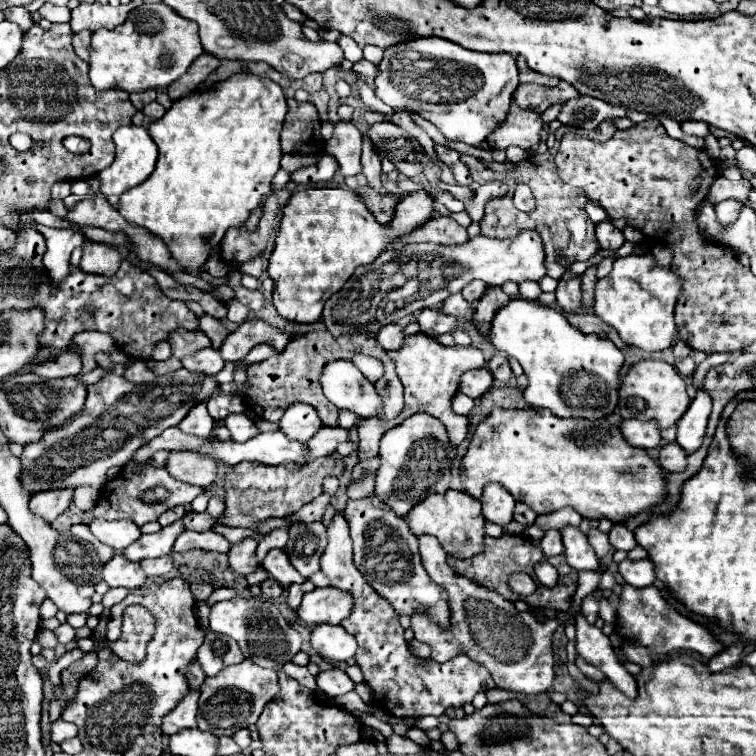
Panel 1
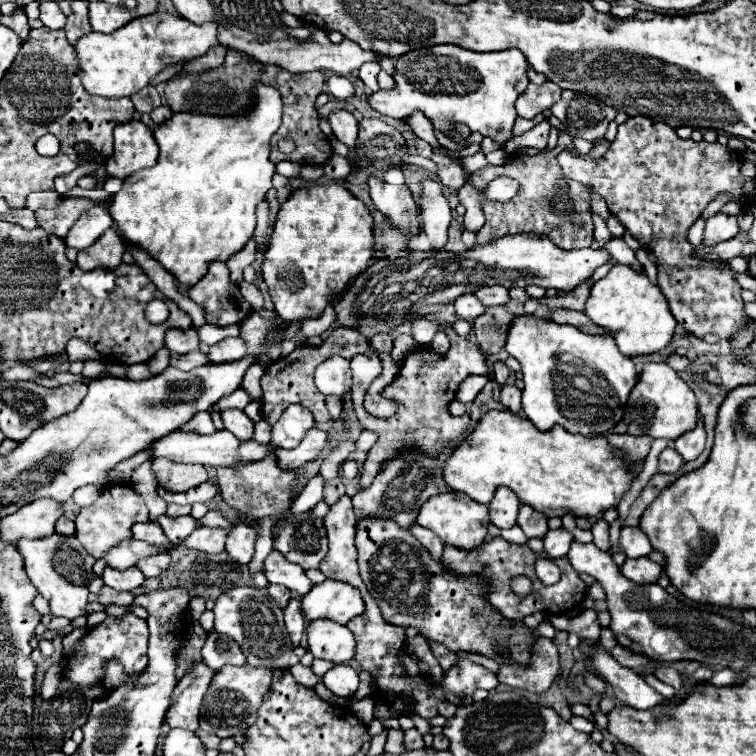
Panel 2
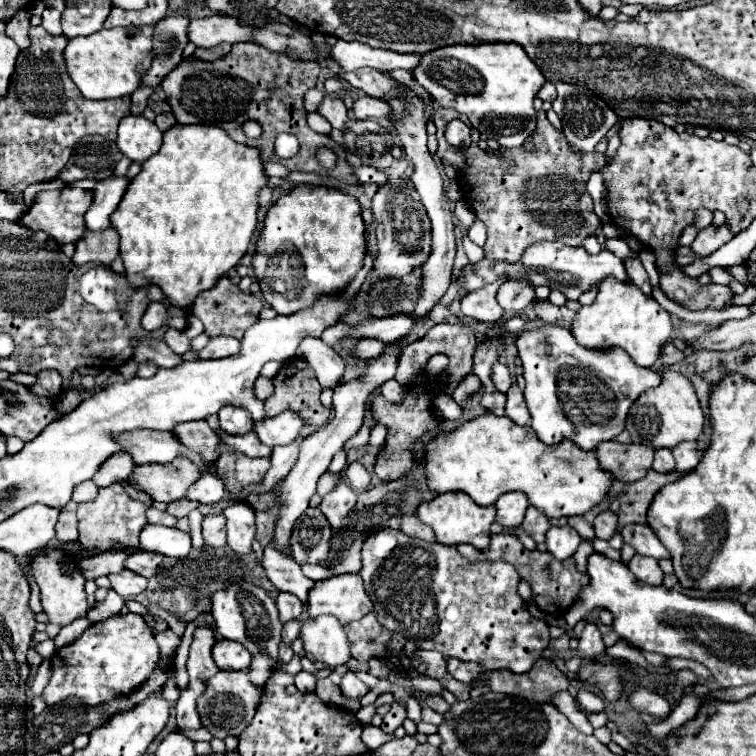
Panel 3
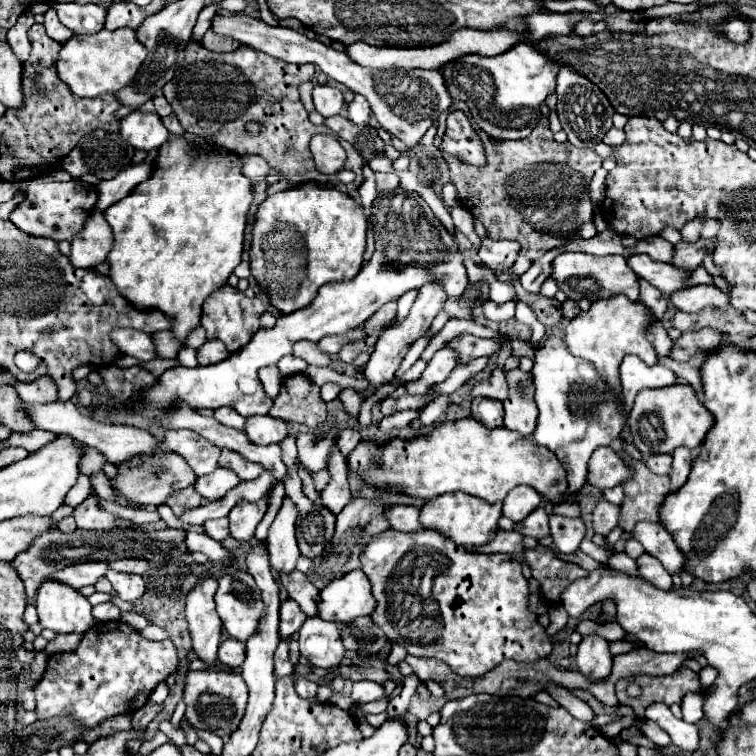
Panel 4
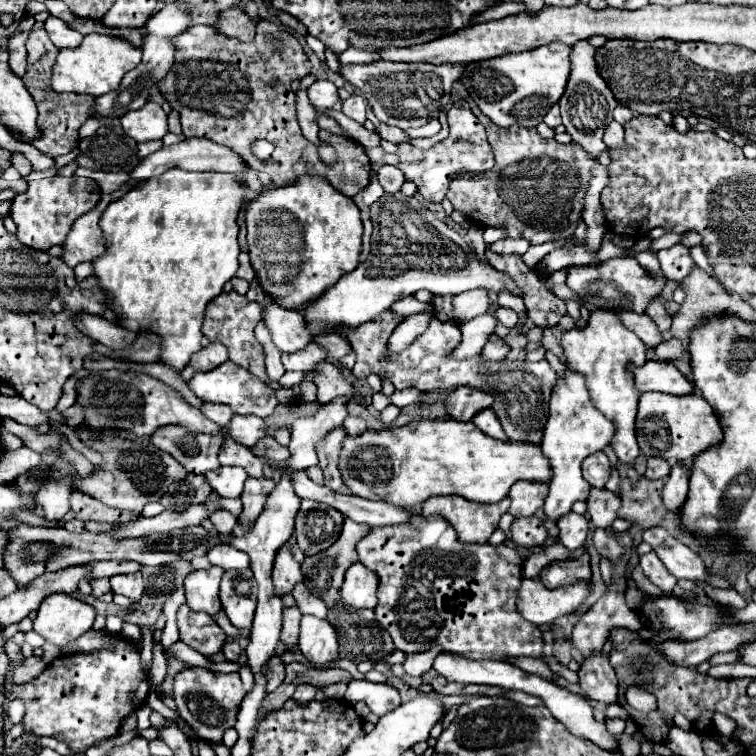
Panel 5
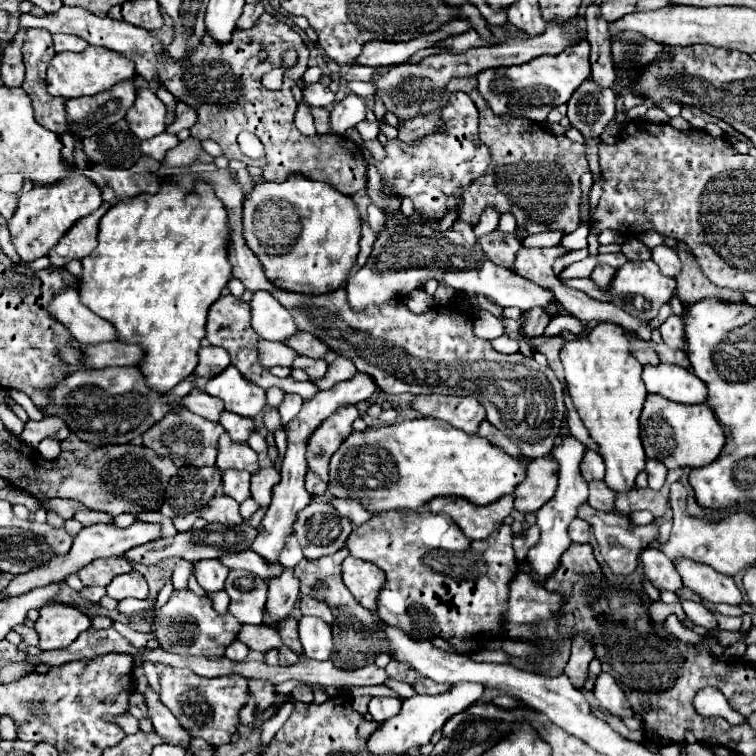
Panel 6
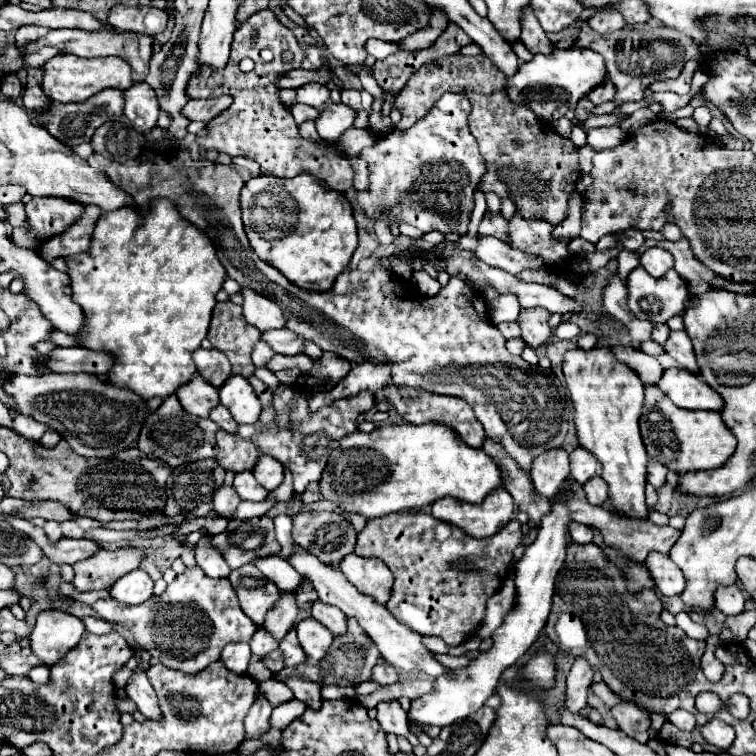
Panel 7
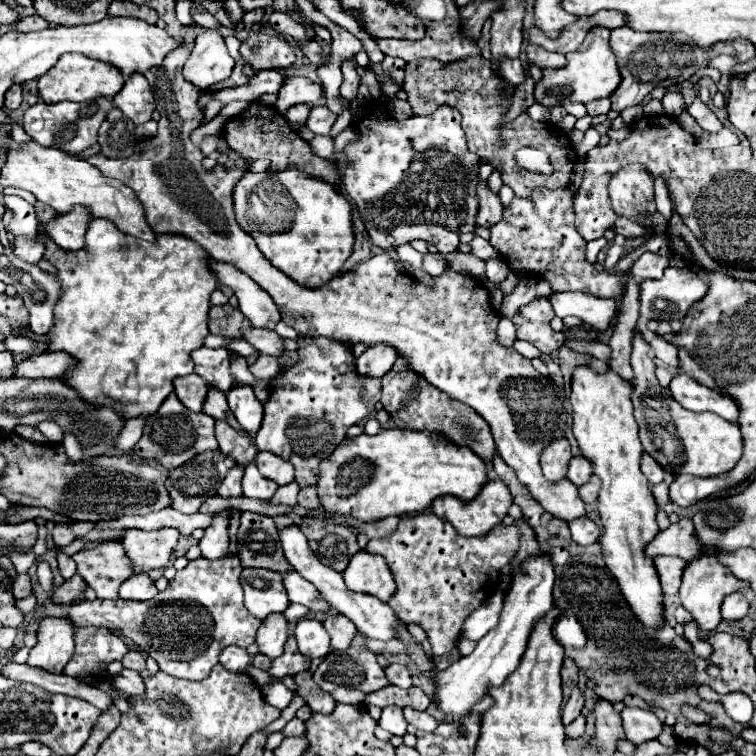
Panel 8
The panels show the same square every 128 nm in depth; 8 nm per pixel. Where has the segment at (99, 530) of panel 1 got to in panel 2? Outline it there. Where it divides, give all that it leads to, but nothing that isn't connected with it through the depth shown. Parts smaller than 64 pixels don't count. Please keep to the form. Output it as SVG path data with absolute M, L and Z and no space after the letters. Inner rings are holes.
M154 522L134 524L132 532L134 532L134 538L136 538L136 540L144 540L144 542L148 542L150 546L156 546L156 548L162 550L162 552L170 552L172 548L176 548L176 544L172 544L172 542L166 538L164 530L162 530L158 524L154 524Z

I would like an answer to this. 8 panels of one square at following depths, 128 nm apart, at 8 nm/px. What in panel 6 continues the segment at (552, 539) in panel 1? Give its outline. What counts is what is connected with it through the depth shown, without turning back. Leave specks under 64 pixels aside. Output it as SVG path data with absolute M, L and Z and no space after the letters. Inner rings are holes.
M580 518L572 520L568 532L570 532L572 542L576 542L576 544L586 544L590 540L590 524L584 522L584 520L580 520Z

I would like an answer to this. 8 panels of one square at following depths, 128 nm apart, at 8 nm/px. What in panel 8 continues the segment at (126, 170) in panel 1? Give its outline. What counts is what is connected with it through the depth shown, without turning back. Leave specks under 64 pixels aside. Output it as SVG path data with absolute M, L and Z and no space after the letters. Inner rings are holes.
M130 76L124 82L124 88L112 98L112 102L134 122L144 124L150 120L152 112L156 110L156 100L150 90L148 80L140 76Z

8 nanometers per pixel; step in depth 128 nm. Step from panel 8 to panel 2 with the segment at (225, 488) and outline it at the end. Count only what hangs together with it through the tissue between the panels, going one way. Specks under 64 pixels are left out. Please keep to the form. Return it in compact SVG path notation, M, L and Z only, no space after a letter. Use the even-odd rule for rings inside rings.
M196 528L182 544L200 552L208 554L220 554L224 552L224 540L226 540L226 530L224 528Z

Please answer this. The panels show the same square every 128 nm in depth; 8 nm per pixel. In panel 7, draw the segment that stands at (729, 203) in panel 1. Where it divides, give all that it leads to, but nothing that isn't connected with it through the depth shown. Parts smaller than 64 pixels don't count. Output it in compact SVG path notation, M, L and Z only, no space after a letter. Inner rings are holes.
M648 248L642 256L640 256L640 266L650 272L652 276L660 278L664 276L666 270L670 270L674 266L674 260L672 260L672 254L662 250L662 248Z

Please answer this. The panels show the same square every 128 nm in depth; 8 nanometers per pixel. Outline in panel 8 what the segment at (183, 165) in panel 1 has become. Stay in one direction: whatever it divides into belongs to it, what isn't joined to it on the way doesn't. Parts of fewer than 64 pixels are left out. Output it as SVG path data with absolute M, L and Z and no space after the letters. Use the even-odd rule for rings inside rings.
M4 196L4 204L12 210L8 232L14 236L36 238L42 236L46 258L58 268L62 294L54 306L54 324L48 332L44 352L66 352L76 360L76 366L62 376L62 380L76 390L82 400L100 406L98 398L106 396L122 406L116 406L118 416L124 420L138 416L152 416L160 404L174 390L172 380L186 376L194 370L190 352L204 344L208 336L208 310L210 294L216 290L216 276L208 270L208 252L186 236L160 234L156 242L142 241L122 234L110 220L96 218L86 232L84 256L68 256L60 246L42 234L34 216L34 208L20 196Z

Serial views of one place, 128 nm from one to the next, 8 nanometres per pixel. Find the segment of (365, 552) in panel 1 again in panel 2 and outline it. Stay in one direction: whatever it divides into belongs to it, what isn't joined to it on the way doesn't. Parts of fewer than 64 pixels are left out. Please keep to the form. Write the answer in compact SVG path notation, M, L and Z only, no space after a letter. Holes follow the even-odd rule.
M364 518L356 530L360 576L382 610L388 624L416 628L428 642L438 642L452 652L476 652L496 662L528 666L536 634L524 624L506 620L486 600L490 580L486 576L460 576L432 560L426 548L402 526L384 518ZM506 620L506 622L504 622ZM514 626L518 630L510 630ZM494 634L496 638L488 638Z

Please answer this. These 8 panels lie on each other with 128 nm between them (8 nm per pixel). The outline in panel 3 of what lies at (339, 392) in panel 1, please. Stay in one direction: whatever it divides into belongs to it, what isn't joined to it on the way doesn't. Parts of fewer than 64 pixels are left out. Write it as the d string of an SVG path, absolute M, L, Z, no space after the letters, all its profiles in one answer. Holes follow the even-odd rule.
M304 338L296 350L298 358L304 358L316 372L316 378L322 388L334 388L338 378L342 378L346 362L334 348L326 346L320 338Z

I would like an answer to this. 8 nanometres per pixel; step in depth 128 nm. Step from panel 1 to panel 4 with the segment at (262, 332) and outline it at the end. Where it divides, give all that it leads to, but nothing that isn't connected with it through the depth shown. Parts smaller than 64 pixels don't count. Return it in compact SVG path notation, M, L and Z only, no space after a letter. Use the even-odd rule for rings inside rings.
M208 340L202 348L198 348L198 364L200 366L210 366L216 362L222 362L224 358L228 358L230 352L224 348L224 344L220 340Z

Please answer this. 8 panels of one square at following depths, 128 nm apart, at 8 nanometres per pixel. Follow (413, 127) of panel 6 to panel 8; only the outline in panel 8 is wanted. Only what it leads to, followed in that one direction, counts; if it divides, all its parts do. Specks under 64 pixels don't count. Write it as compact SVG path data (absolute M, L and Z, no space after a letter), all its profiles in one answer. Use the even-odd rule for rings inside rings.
M482 56L464 58L464 60L456 60L452 64L446 64L446 66L442 66L438 60L420 58L414 62L408 62L404 70L406 70L406 80L404 80L402 88L408 94L408 102L414 115L430 115L442 104L458 108L458 112L462 114L462 124L464 124L462 130L466 132L466 138L468 138L468 148L474 154L478 154L482 160L486 160L494 168L498 168L502 172L504 184L508 184L516 196L528 194L528 190L534 188L530 184L544 186L546 178L556 178L556 182L568 184L564 180L570 178L570 172L574 166L574 150L566 138L556 134L554 128L550 128L546 122L534 122L528 114L520 114L514 122L498 128L502 116L510 108L510 100L502 96L500 84L504 84L504 80L496 78L492 74L490 62L486 58L482 58ZM522 146L532 146L532 148L544 146L544 150L550 154L554 174L552 176L536 176L532 172L518 168L518 164L514 160L514 152Z

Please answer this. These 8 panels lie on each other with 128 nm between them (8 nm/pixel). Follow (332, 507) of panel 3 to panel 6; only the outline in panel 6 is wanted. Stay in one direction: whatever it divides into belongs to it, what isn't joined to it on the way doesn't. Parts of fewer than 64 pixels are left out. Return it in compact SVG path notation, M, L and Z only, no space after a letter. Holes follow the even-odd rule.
M344 406L340 412L334 412L316 432L308 438L308 470L318 474L324 482L328 482L328 462L330 456L338 450L338 446L348 438L352 432L352 422L358 418L356 406Z

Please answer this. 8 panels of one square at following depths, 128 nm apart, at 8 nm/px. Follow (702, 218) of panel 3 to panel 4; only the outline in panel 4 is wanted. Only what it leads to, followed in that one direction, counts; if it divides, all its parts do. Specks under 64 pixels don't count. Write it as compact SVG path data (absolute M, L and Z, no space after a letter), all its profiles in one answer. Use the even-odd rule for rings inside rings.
M700 218L688 222L688 224L680 230L682 240L684 240L684 242L696 242L696 240L700 238L700 228L702 228L702 224L704 224L704 220L700 220Z

